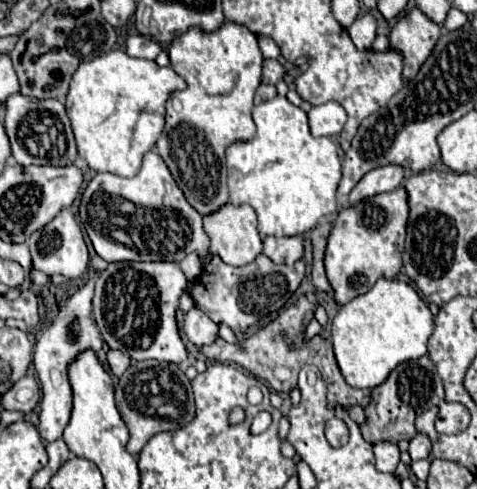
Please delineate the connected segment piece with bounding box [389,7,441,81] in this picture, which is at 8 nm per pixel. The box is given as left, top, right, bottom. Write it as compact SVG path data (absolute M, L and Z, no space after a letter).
M413 7L405 17L401 17L391 29L391 49L403 53L403 79L409 81L417 75L425 59L431 55L433 47L441 37L441 27L431 21L425 13Z

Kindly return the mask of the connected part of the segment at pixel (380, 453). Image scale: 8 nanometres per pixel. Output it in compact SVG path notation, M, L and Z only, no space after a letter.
M381 441L373 449L375 449L375 457L377 457L377 469L383 473L393 473L399 463L399 447L395 443Z

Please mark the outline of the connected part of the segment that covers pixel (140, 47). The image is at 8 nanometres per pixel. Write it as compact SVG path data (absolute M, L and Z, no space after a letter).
M131 35L127 39L127 53L131 57L143 57L143 59L155 59L161 53L161 45L145 35Z

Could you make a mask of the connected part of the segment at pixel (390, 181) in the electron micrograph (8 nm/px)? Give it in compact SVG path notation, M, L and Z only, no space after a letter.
M385 165L369 171L349 193L349 205L357 205L357 201L397 189L403 181L403 175L405 171L399 165Z

